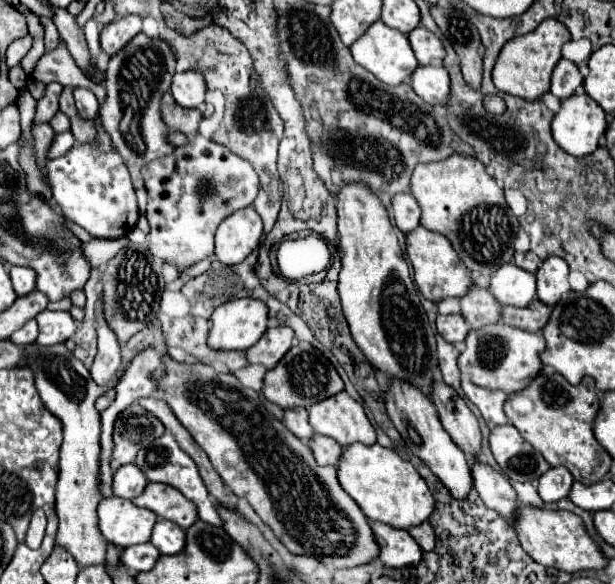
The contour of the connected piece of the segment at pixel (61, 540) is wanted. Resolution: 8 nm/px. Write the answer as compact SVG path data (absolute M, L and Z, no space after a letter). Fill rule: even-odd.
M25 344L17 346L17 366L33 370L35 388L41 396L43 406L55 414L63 424L63 444L59 454L59 480L57 480L57 516L59 532L57 546L69 550L79 568L91 564L105 564L105 538L97 530L97 504L103 500L99 494L99 434L101 420L95 410L95 400L105 394L105 390L115 388L120 376L116 375L107 386L97 386L83 366L81 360L73 356L65 344L57 346L37 346Z

